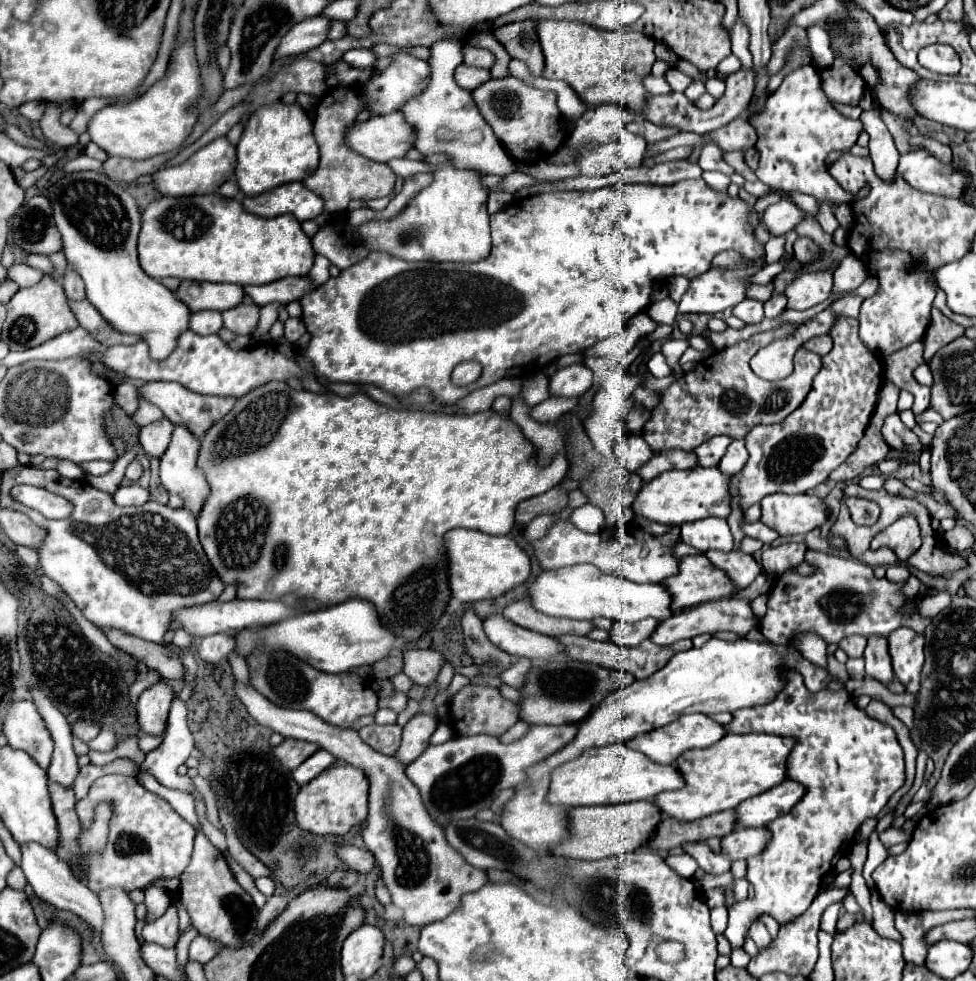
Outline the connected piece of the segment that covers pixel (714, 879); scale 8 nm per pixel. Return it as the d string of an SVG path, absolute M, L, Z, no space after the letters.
M697 869L695 871L695 875L693 875L693 881L695 881L695 885L699 887L699 889L703 889L703 891L707 891L707 889L713 889L713 887L731 887L731 883L733 883L733 875L731 875L731 871L727 871L727 873L723 873L723 875L711 875L711 873L703 873L701 869Z

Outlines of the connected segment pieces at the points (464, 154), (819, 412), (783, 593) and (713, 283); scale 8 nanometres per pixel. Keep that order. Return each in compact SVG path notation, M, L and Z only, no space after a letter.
M443 39L431 47L431 87L425 89L419 97L413 97L401 113L417 131L415 149L419 149L425 157L431 155L447 155L447 159L457 169L469 169L477 173L489 175L507 175L515 171L513 159L507 155L499 139L495 137L493 129L481 117L473 97L469 91L461 89L455 79L453 71L457 65L463 63L463 43Z
M841 317L831 329L833 349L823 357L823 367L803 405L783 423L759 425L745 437L749 461L739 481L743 511L771 493L805 493L817 487L857 449L883 385L883 363L863 347L857 331L857 321Z
M809 549L805 561L815 567L813 575L799 575L795 569L787 569L771 587L767 613L761 619L763 635L775 645L785 645L797 631L815 631L827 643L839 643L849 635L881 635L887 637L899 625L907 625L919 633L931 619L921 615L905 617L899 609L905 603L905 595L899 593L901 583L889 583L887 579L875 579L873 569L861 561L845 559L839 555L827 555Z
M755 259L757 267L751 271L741 273L721 273L715 269L709 269L703 273L703 277L695 277L695 281L689 283L689 289L683 293L679 301L679 313L707 313L715 315L729 307L735 307L745 299L747 289L747 277L759 271L763 259Z

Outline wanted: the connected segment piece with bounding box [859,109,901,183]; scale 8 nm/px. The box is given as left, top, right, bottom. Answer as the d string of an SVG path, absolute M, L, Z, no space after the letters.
M879 109L865 111L859 119L867 125L867 133L871 137L869 151L871 151L871 159L875 163L877 177L883 179L885 183L893 183L897 177L897 161L901 155L893 143L891 133L887 131L885 123L879 117Z

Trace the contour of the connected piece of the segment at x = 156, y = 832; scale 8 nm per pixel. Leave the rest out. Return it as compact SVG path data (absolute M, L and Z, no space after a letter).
M103 775L91 785L87 797L75 805L85 829L91 827L95 807L103 801L111 805L113 815L109 819L109 837L103 853L89 857L91 869L87 887L91 891L99 893L109 887L119 887L123 891L143 889L143 883L151 883L153 879L173 879L185 871L191 861L195 829L179 817L165 799L147 791L135 777Z

